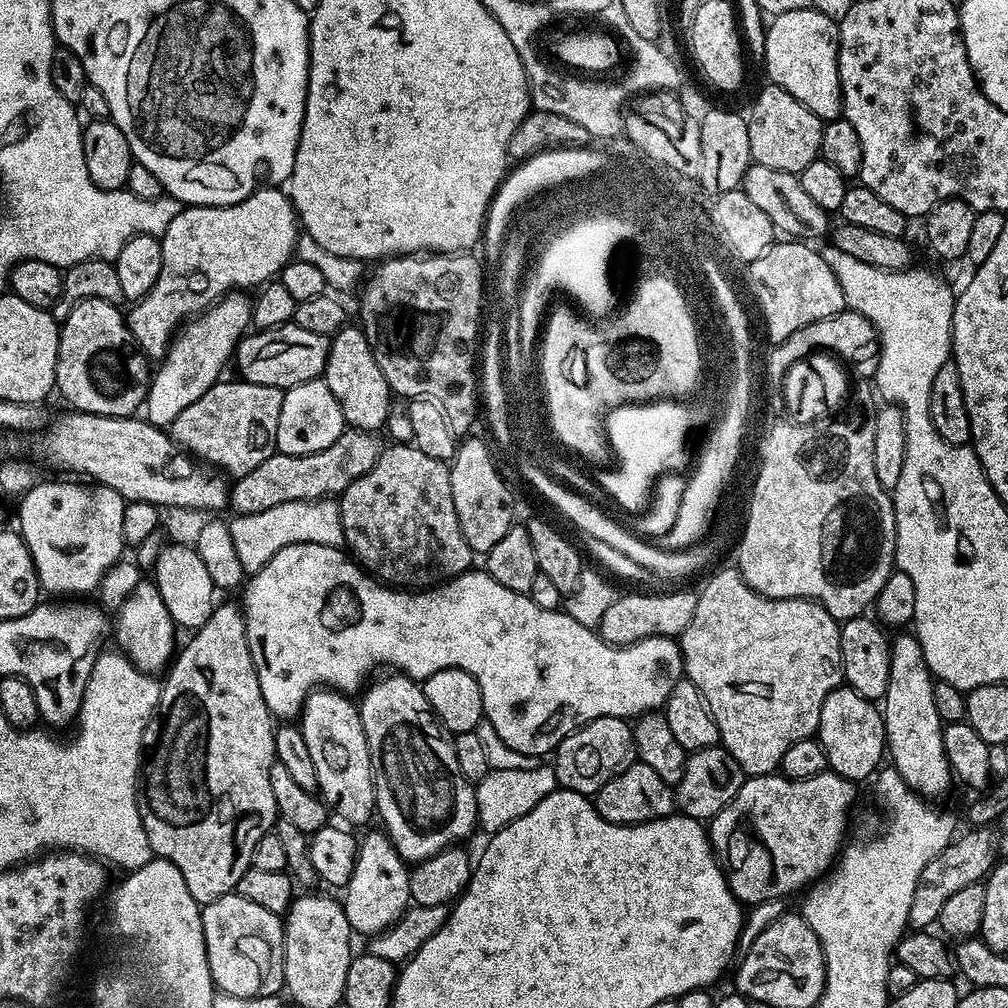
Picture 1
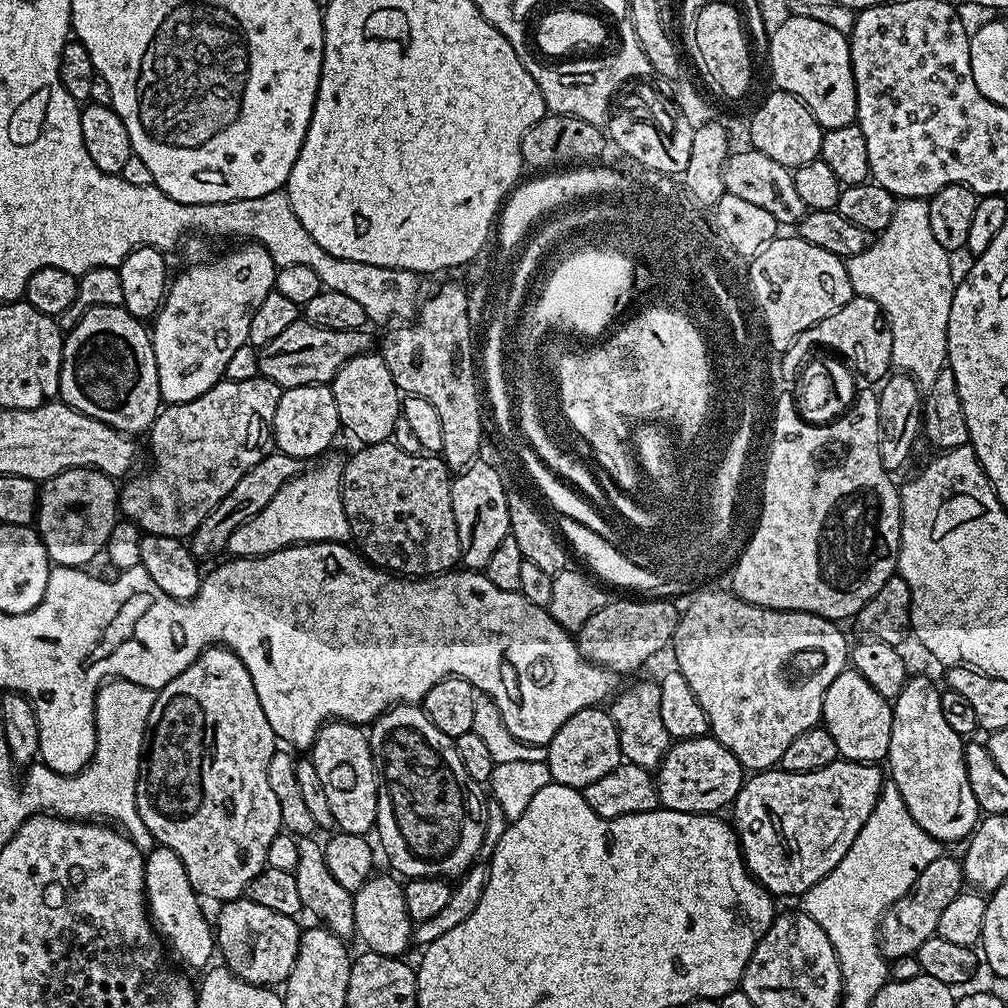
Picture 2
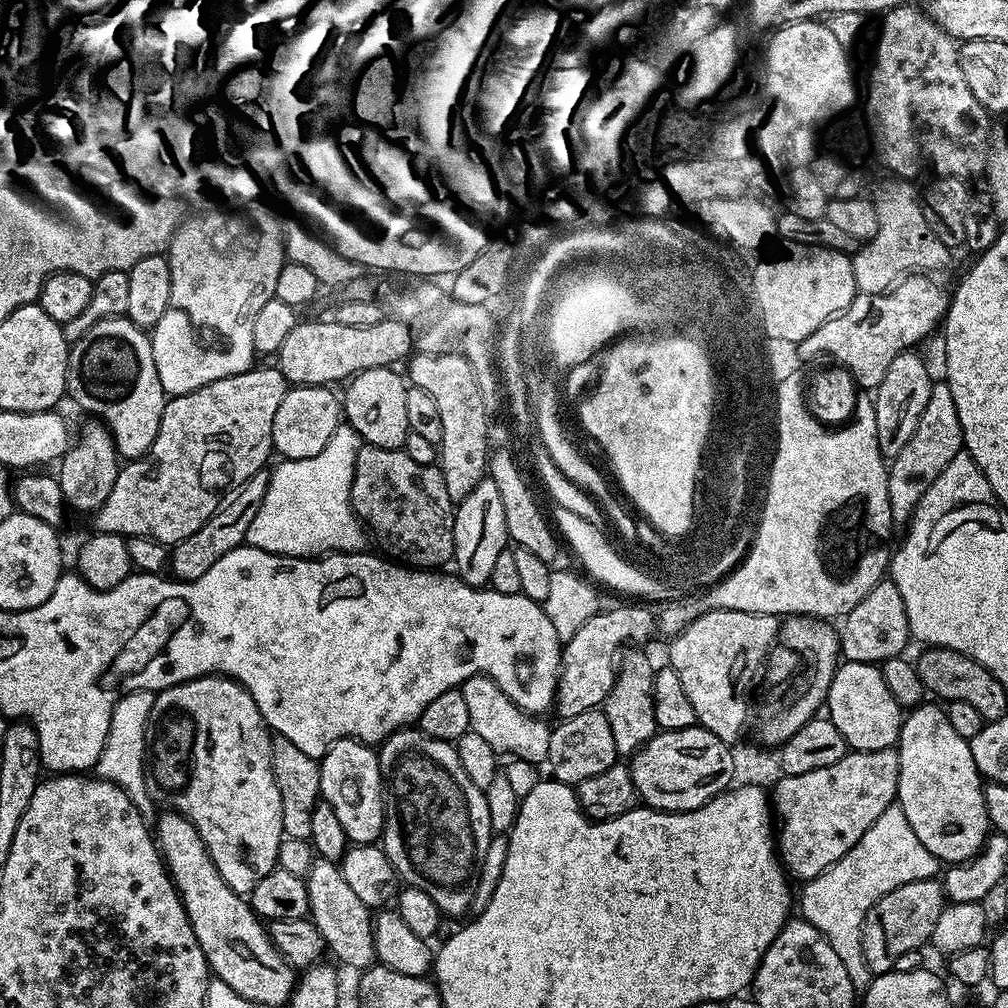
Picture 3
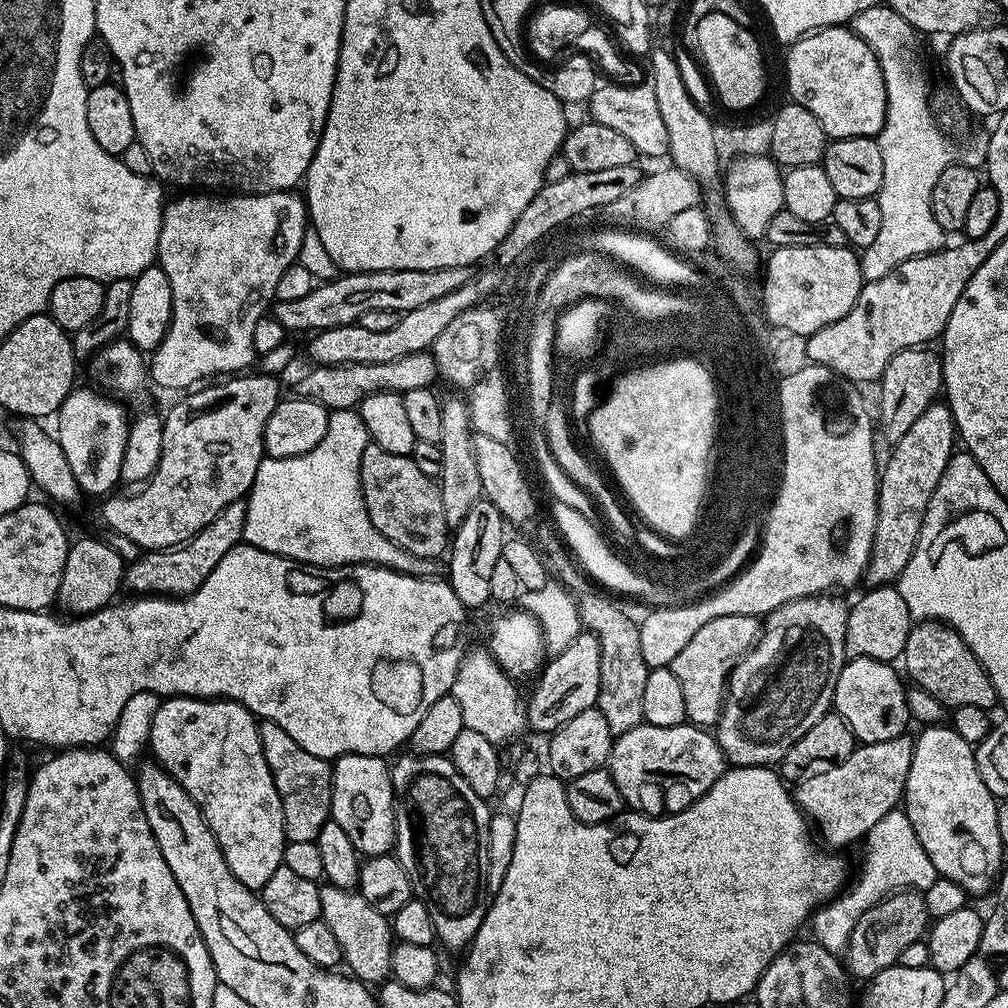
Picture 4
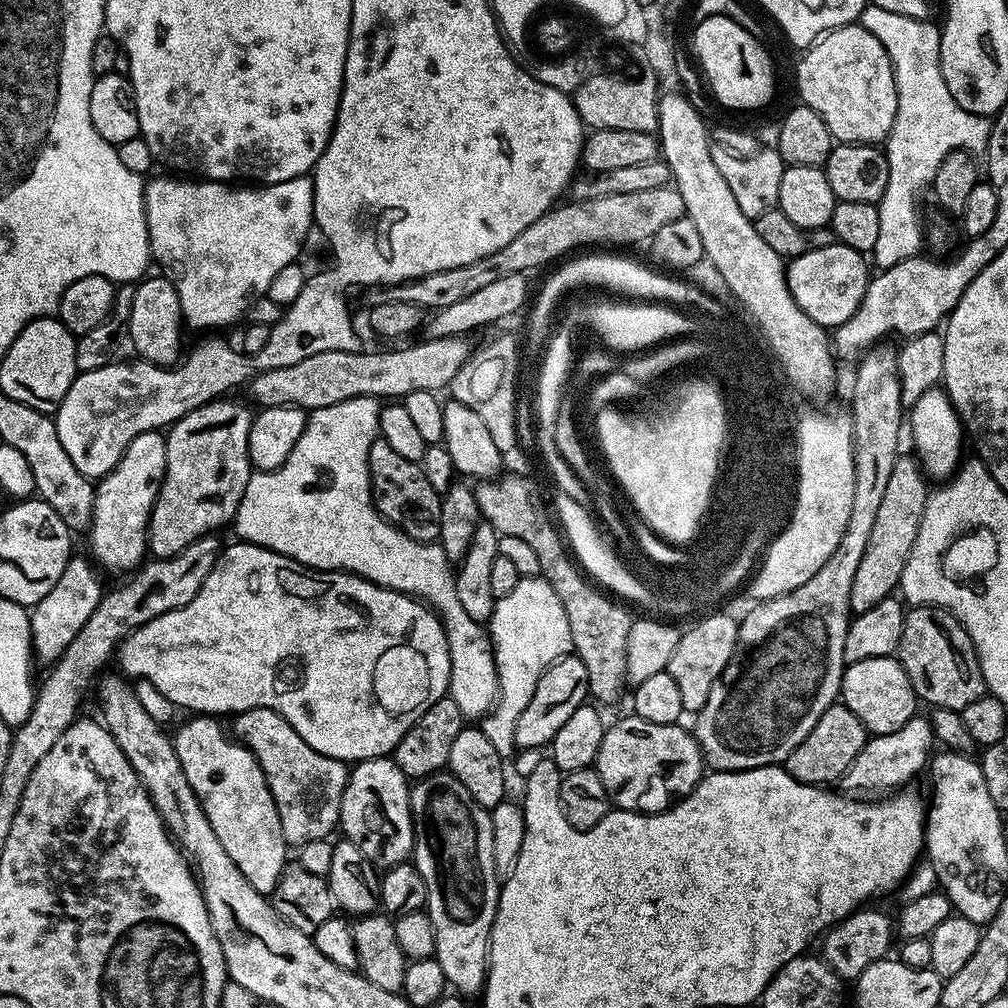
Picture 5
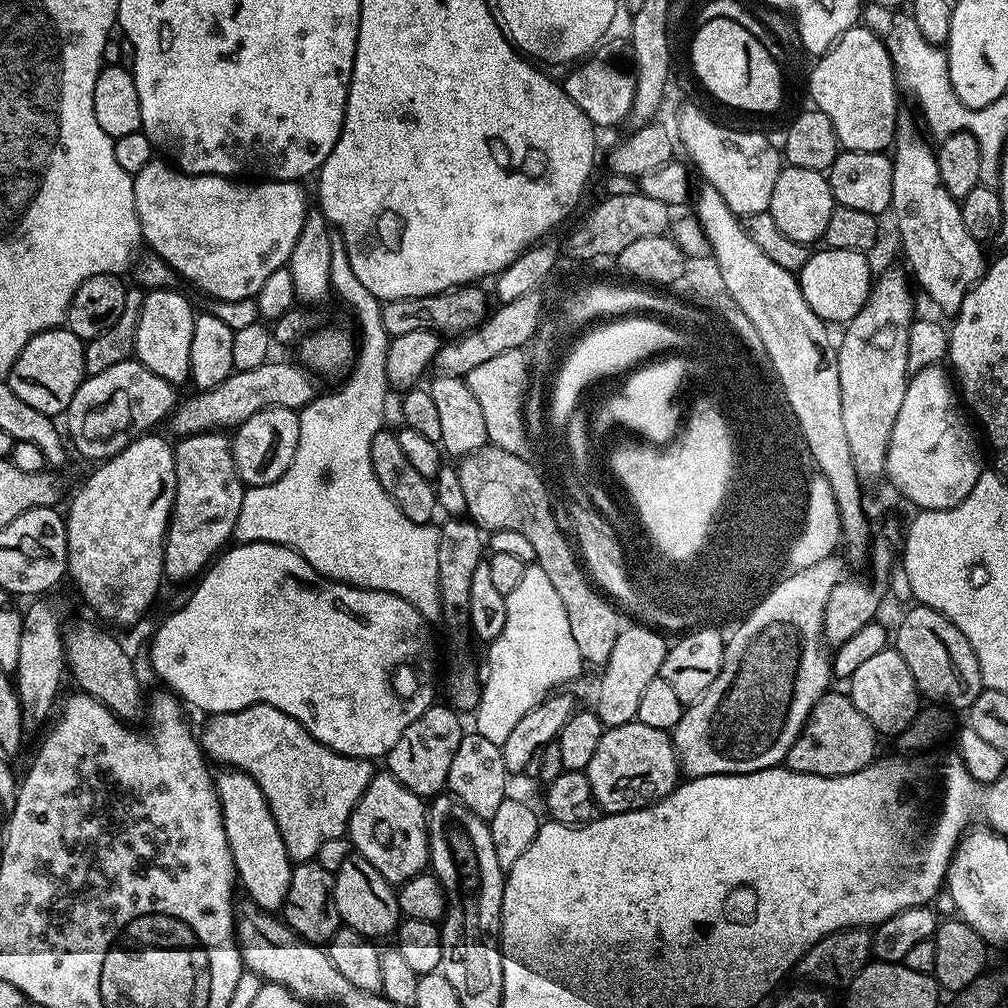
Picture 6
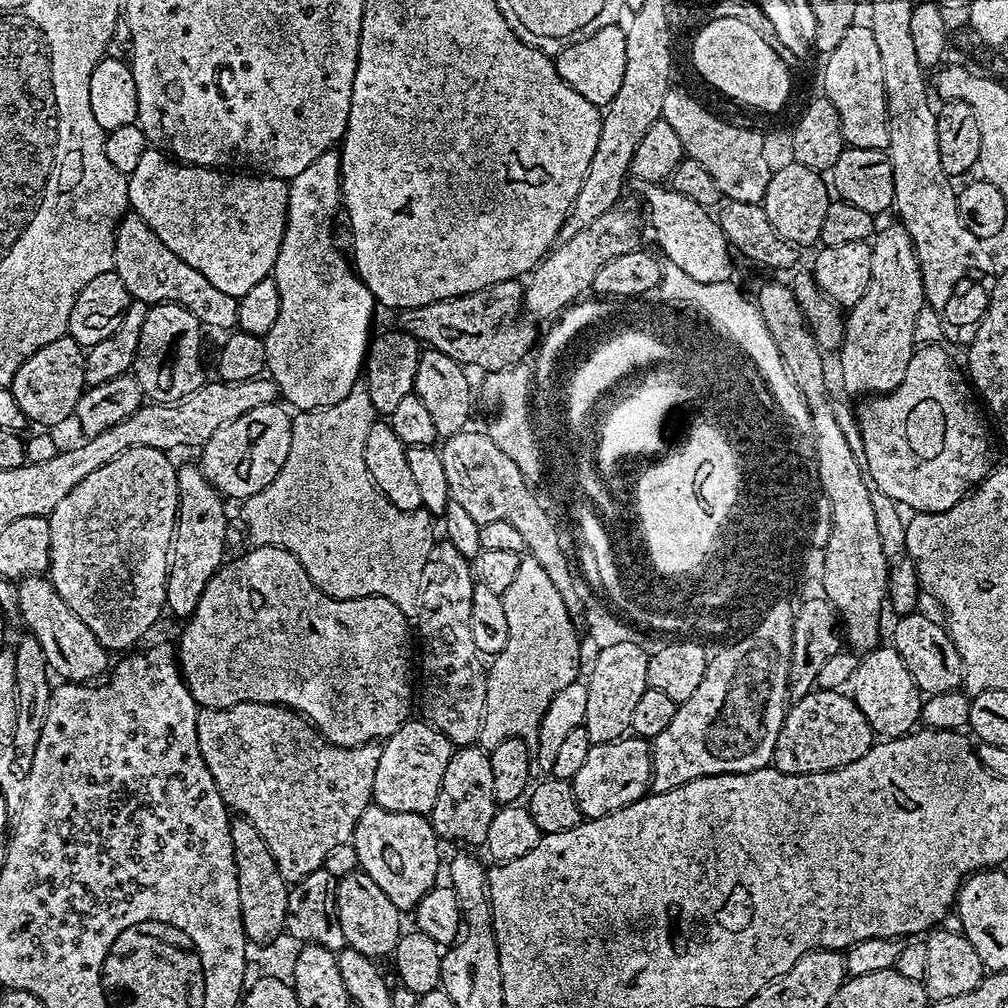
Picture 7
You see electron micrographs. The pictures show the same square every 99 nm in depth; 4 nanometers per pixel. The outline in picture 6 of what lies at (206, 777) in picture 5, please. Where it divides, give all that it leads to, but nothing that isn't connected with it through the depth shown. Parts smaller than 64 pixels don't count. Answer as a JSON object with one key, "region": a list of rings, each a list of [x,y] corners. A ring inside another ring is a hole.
{"region":[[[224,770],[221,772],[224,773],[215,777],[216,793],[220,799],[220,809],[226,826],[226,838],[230,842],[230,850],[234,858],[239,883],[242,888],[244,884],[245,890],[248,891],[247,899],[255,904],[261,912],[279,913],[283,909],[286,894],[290,890],[290,878],[294,867],[293,861],[288,858],[288,851],[284,845],[282,834],[274,822],[272,812],[268,809],[268,800],[262,794],[256,779],[249,776],[247,772],[239,770]]]}

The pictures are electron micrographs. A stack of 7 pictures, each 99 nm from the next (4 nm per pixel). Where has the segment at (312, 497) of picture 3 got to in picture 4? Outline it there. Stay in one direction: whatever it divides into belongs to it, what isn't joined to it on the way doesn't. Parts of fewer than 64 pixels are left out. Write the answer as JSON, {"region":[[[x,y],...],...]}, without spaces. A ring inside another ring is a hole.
{"region":[[[337,408],[329,415],[326,434],[322,434],[322,442],[318,442],[314,450],[306,450],[306,454],[290,458],[261,460],[252,489],[246,497],[248,509],[243,543],[253,544],[255,548],[285,556],[300,564],[315,564],[317,568],[374,564],[378,568],[389,568],[411,576],[435,577],[436,560],[427,560],[402,550],[402,546],[390,542],[386,534],[378,534],[378,530],[374,530],[374,522],[370,522],[370,514],[366,514],[360,485],[360,463],[362,450],[366,450],[369,442],[366,422],[362,422],[359,411],[356,408]]]}

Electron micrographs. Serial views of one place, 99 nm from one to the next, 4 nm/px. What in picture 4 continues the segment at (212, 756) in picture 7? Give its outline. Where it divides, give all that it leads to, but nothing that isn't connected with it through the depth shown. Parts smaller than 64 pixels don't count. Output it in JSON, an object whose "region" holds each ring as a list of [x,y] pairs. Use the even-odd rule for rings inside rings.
{"region":[[[277,724],[274,730],[274,742],[266,742],[268,738],[266,732],[260,732],[260,737],[262,750],[266,754],[266,762],[270,766],[270,774],[274,778],[274,786],[282,802],[285,837],[294,842],[315,840],[322,826],[330,819],[332,764],[302,750],[302,746],[298,746],[298,742],[294,742],[294,738],[290,738],[290,734],[286,734],[286,730],[282,730],[282,726]]]}

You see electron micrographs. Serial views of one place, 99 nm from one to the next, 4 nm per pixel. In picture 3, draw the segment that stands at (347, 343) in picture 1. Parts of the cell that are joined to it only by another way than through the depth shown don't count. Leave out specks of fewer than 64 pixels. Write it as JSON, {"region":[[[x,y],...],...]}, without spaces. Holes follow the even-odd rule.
{"region":[[[395,367],[362,370],[347,381],[348,389],[342,392],[342,416],[361,441],[379,448],[403,449],[408,437],[406,422],[406,394],[410,387]]]}

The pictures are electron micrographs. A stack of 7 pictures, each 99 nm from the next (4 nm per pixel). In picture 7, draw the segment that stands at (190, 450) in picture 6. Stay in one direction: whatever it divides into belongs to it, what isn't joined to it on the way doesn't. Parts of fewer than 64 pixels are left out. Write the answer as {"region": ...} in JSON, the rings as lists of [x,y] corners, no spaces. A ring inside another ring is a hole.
{"region":[[[181,479],[180,482],[180,510],[176,522],[176,535],[172,541],[172,566],[168,570],[168,603],[166,605],[169,613],[187,618],[194,614],[210,578],[225,563],[224,539],[228,536],[228,516],[224,513],[225,501],[207,479],[200,480]]]}

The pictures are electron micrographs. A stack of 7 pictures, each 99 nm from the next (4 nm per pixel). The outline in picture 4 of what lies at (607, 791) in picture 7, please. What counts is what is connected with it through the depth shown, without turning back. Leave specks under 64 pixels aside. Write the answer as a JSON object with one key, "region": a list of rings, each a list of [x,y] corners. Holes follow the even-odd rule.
{"region":[[[641,722],[634,730],[613,739],[606,767],[631,811],[663,816],[685,812],[698,797],[706,794],[726,771],[726,761],[711,731],[691,722],[678,726],[650,726]]]}

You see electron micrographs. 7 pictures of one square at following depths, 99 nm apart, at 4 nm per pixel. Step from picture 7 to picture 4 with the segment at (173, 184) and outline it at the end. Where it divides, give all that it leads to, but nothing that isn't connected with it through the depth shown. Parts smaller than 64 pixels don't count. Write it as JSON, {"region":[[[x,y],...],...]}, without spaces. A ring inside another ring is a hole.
{"region":[[[292,190],[255,194],[180,194],[184,196],[165,203],[156,254],[159,268],[166,278],[170,278],[172,321],[162,342],[150,356],[153,385],[188,390],[209,378],[243,373],[251,369],[248,368],[251,364],[253,367],[257,363],[254,326],[276,300],[278,278],[282,278],[290,265],[297,263],[306,231],[306,204],[296,194]]]}

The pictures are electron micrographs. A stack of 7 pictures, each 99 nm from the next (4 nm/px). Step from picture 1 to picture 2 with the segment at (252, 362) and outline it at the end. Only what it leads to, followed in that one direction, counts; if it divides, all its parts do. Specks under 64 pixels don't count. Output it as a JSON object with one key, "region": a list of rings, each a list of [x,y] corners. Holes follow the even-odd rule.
{"region":[[[303,320],[295,322],[283,334],[259,351],[257,371],[281,389],[331,383],[337,371],[354,356],[369,351],[373,345],[367,329],[358,331],[323,330]]]}

